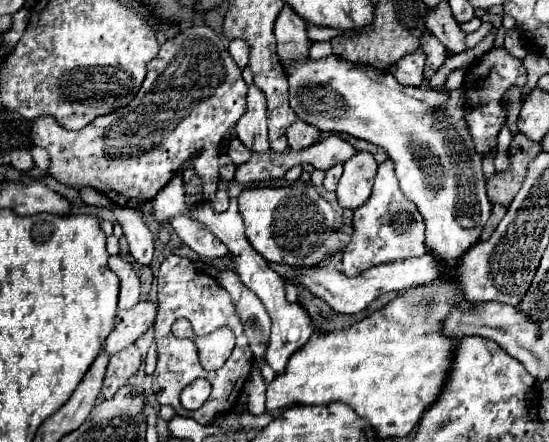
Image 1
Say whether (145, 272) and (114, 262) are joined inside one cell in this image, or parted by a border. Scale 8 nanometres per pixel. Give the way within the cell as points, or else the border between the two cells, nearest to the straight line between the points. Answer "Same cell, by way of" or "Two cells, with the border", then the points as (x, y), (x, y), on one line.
Two cells, with the border (131, 261), (131, 264), (133, 265), (135, 272), (138, 274), (141, 283), (141, 295), (139, 302)

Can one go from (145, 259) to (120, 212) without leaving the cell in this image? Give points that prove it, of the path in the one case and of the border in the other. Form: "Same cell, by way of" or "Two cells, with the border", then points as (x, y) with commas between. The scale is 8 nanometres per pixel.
Same cell, by way of (146, 259), (150, 249)

